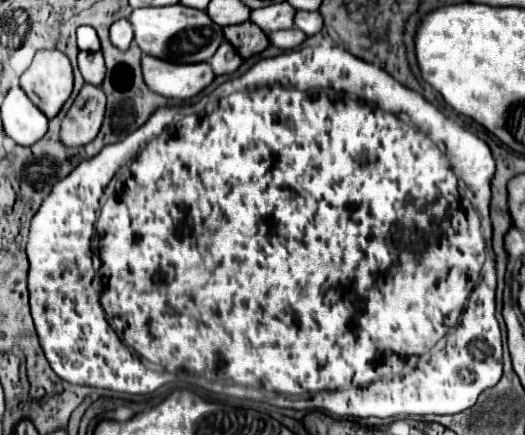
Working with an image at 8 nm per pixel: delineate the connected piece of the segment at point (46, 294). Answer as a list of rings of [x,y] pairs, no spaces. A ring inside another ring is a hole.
[[[304,47],[274,59],[260,59],[252,69],[228,80],[210,97],[192,107],[180,105],[157,109],[150,121],[138,131],[120,143],[106,145],[96,157],[82,161],[68,177],[54,185],[52,193],[32,219],[26,245],[29,305],[44,355],[52,371],[72,385],[110,389],[130,395],[152,393],[169,382],[170,375],[178,371],[193,371],[202,373],[202,379],[274,393],[280,399],[279,408],[328,411],[336,417],[400,419],[414,415],[454,415],[466,411],[476,403],[484,389],[494,387],[494,383],[502,377],[502,337],[496,319],[496,263],[490,223],[490,181],[494,177],[494,169],[494,155],[480,137],[452,123],[438,107],[416,91],[400,85],[384,69],[350,55],[340,47]],[[126,161],[132,161],[132,165],[118,177],[116,199],[106,201],[106,207],[102,207],[100,217],[97,217],[100,197],[104,195],[106,185]],[[454,175],[472,189],[474,209],[478,209],[478,215],[464,209],[464,195],[458,189],[458,179]],[[94,223],[100,237],[98,257],[102,261],[98,275],[102,273],[100,281],[104,281],[100,294],[92,289],[94,269],[90,241],[94,235]]]

